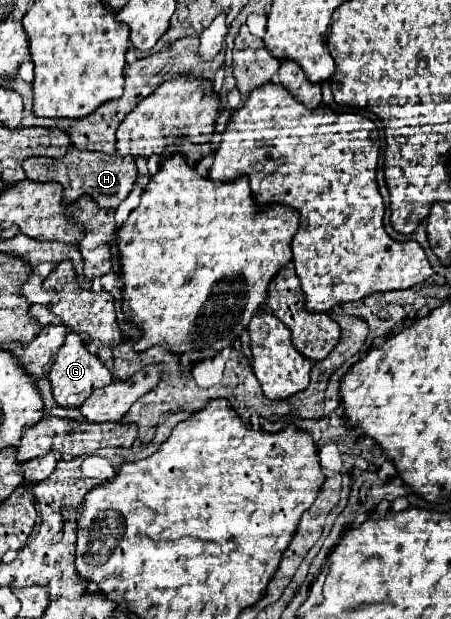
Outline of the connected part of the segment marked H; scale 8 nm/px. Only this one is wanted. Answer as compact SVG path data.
M71 148L59 160L45 158L45 156L27 158L23 162L23 170L29 180L59 182L65 190L65 202L75 202L79 196L89 194L101 208L117 208L129 196L137 178L135 158L111 156L105 152L89 152L89 150L77 150L77 148Z

